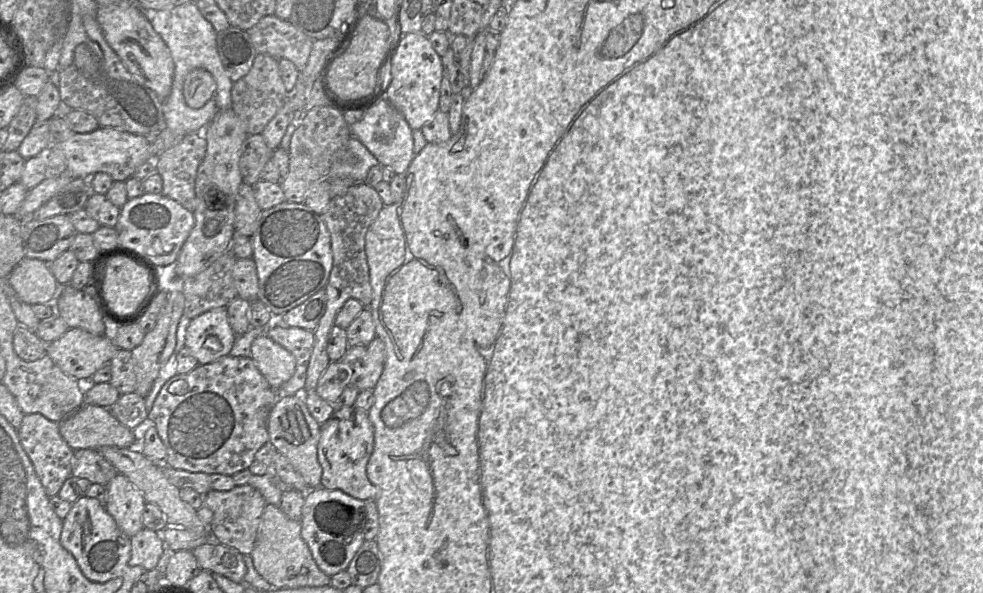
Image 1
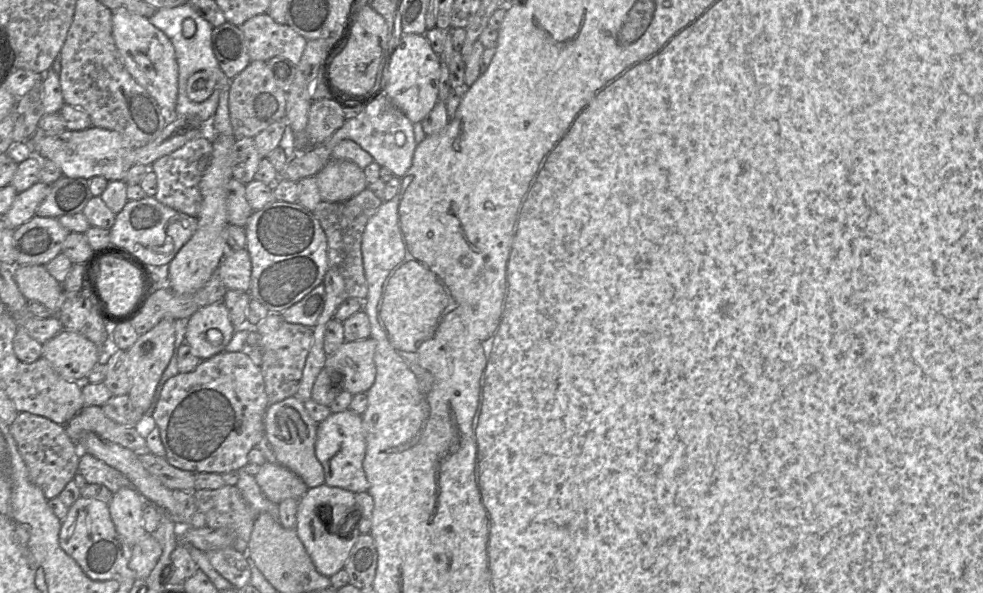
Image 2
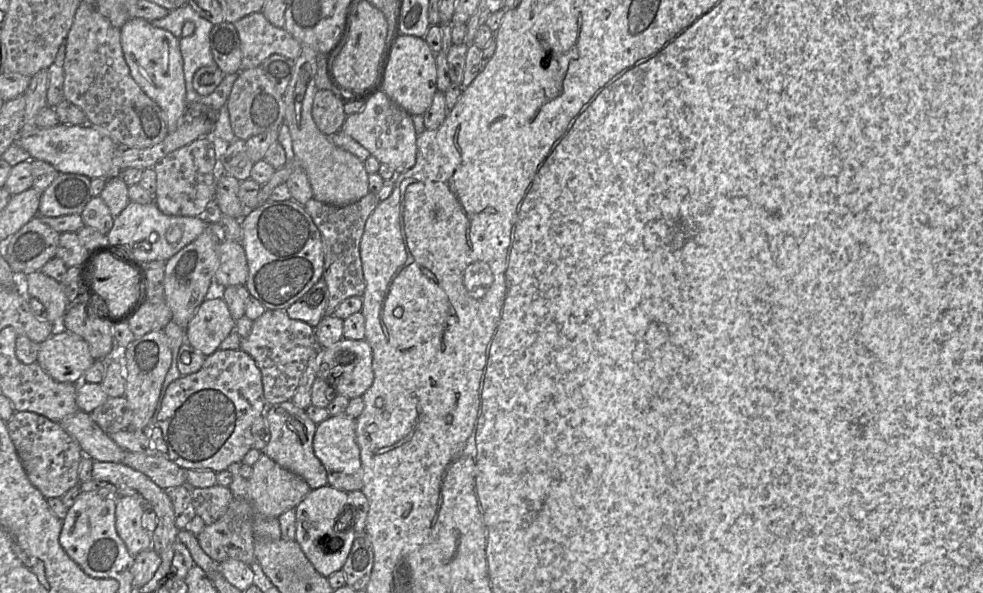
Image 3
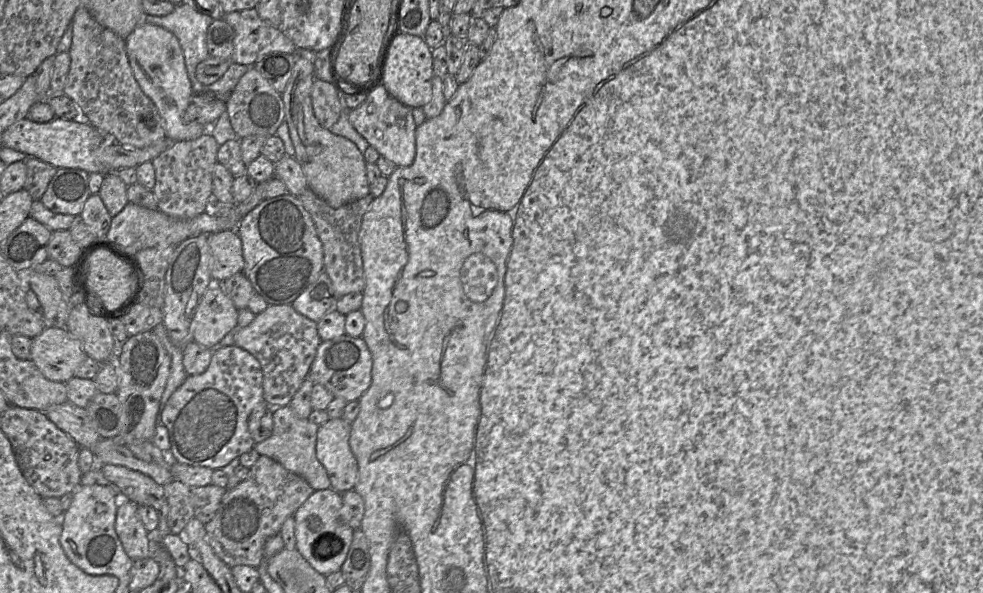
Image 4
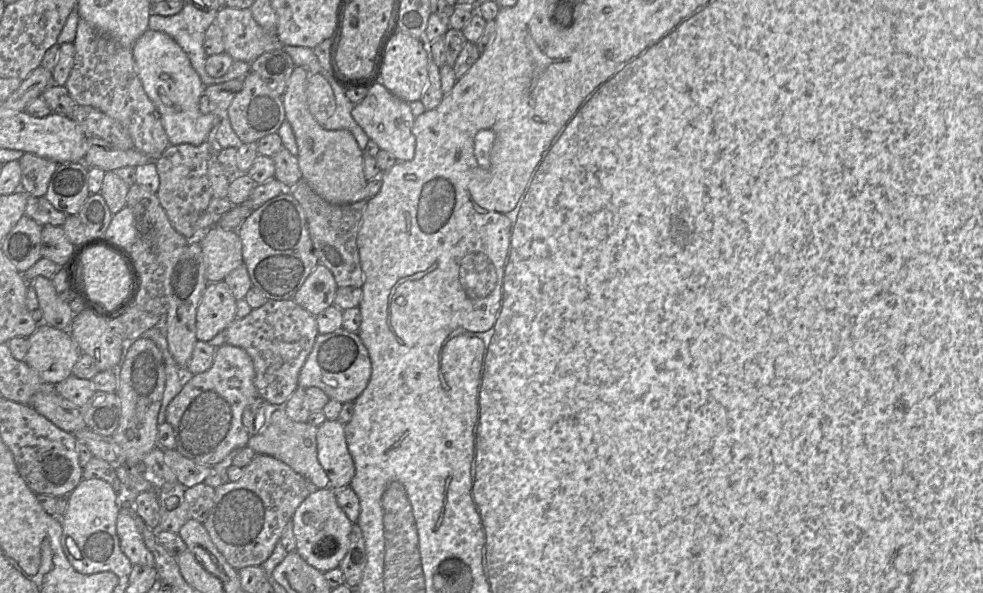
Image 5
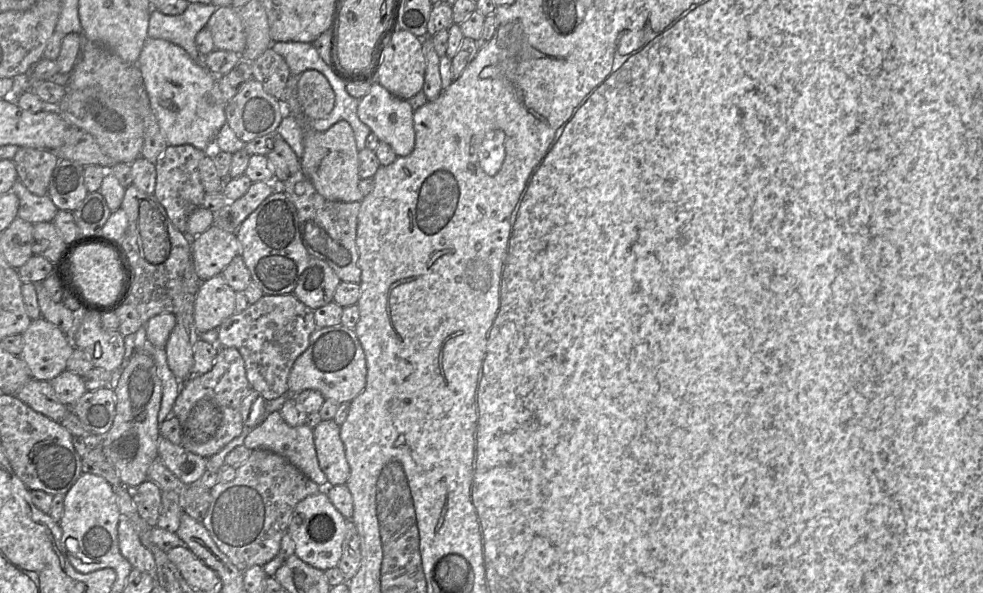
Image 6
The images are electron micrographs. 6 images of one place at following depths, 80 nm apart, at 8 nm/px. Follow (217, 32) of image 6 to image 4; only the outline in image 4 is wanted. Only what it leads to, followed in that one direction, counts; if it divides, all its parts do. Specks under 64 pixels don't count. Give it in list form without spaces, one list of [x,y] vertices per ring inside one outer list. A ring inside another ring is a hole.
[[[256,9],[224,13],[222,19],[234,30],[233,63],[253,66],[272,52],[297,51],[294,43],[280,29],[262,20]]]

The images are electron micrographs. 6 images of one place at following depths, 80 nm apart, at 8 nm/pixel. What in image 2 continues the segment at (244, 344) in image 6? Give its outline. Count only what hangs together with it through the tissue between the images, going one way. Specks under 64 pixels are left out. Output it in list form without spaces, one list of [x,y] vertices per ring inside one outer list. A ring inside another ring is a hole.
[[[269,313],[253,328],[260,335],[258,364],[262,371],[269,402],[275,403],[295,396],[302,380],[306,358],[313,344],[313,328],[286,322],[281,313]]]

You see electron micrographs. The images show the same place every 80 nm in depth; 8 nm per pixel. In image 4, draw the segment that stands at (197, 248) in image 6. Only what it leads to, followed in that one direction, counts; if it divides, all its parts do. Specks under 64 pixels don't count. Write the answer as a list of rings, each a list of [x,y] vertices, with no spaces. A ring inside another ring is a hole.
[[[221,231],[208,235],[211,251],[211,277],[222,283],[236,273],[244,272],[242,241],[237,232]]]

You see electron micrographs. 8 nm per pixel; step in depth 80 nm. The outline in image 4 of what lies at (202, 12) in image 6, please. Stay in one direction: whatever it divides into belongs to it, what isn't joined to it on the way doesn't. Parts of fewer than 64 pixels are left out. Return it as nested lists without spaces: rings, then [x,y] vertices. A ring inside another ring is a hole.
[[[183,2],[176,5],[169,15],[147,15],[145,21],[169,30],[178,38],[194,95],[206,93],[207,86],[200,83],[196,78],[196,67],[210,57],[206,36],[208,27],[214,19],[198,12],[192,5]]]

